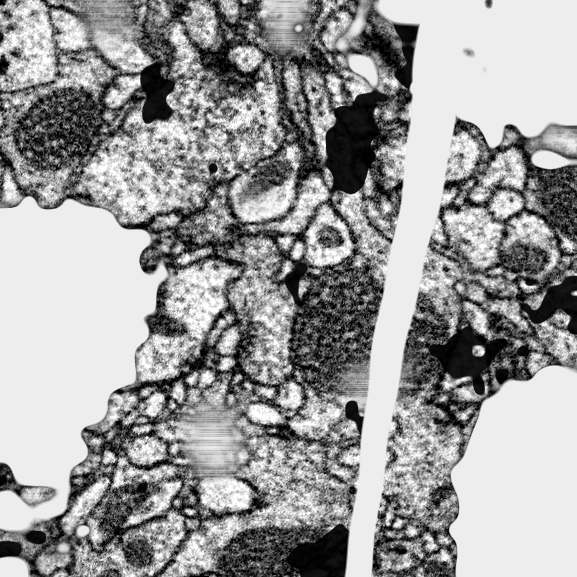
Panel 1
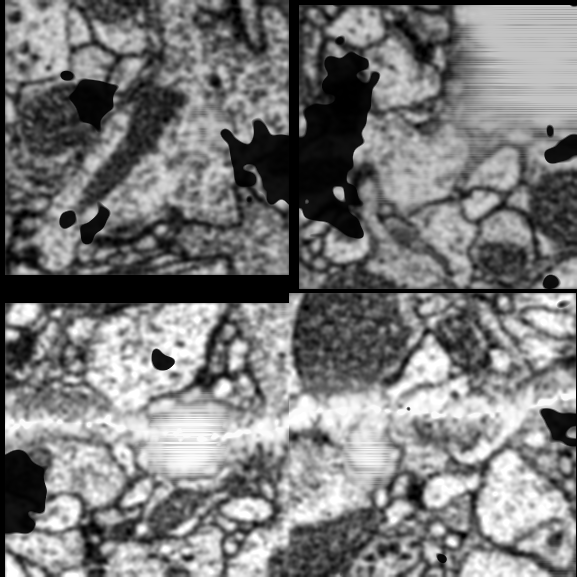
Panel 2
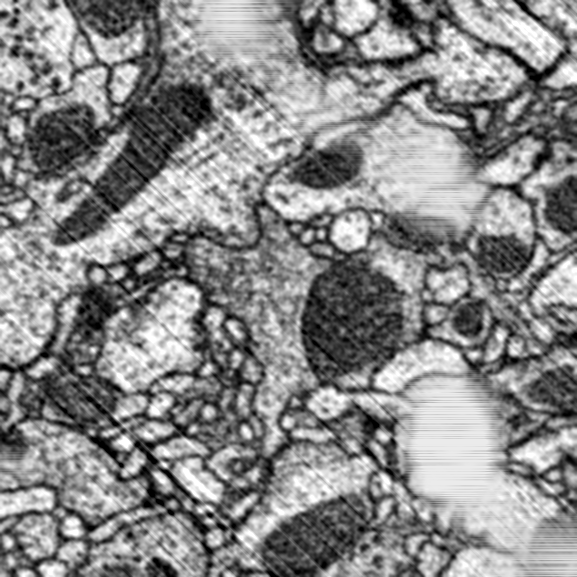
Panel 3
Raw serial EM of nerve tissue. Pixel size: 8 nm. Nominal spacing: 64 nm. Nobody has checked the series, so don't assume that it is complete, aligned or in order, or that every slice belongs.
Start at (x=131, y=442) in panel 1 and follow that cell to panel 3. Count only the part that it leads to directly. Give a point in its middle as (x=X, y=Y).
(x=172, y=449)

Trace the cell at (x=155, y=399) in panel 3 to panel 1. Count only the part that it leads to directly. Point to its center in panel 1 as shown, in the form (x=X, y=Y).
(x=152, y=407)

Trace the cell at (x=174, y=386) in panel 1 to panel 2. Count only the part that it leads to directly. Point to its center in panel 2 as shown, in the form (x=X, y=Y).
(x=194, y=393)

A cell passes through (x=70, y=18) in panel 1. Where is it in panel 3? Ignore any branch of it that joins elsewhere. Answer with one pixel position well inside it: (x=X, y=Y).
(x=82, y=55)

